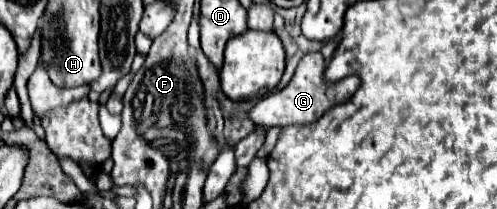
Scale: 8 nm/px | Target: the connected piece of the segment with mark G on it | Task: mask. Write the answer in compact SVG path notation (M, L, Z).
M308 53L302 57L300 65L296 67L296 73L292 77L292 81L288 83L288 87L284 87L282 91L270 93L268 97L260 99L254 109L250 111L250 119L260 125L260 127L286 127L286 125L308 125L314 123L316 119L320 119L326 109L334 107L336 103L348 101L354 91L358 89L360 81L358 75L352 77L344 77L342 81L336 83L326 83L324 81L324 69L326 69L326 61L320 53Z

